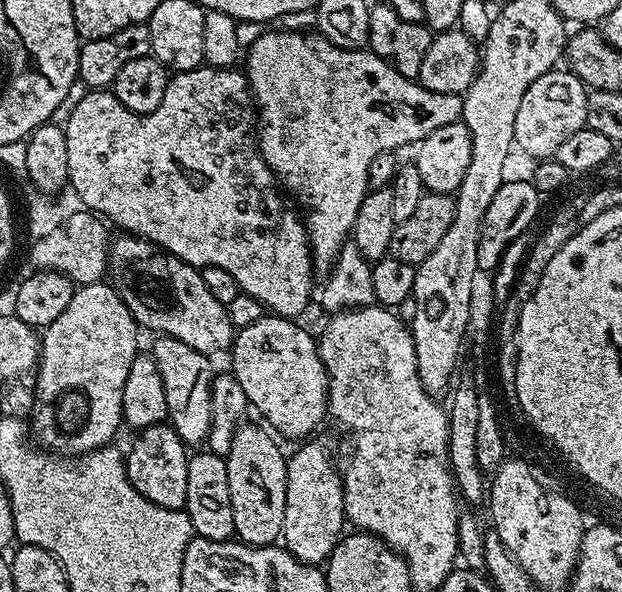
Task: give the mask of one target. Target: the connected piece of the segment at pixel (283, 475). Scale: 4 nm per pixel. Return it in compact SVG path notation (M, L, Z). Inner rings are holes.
M244 420L235 427L229 452L225 455L229 500L233 504L235 538L246 546L274 546L283 537L288 455L283 454L282 448L274 442L276 439L259 426Z

